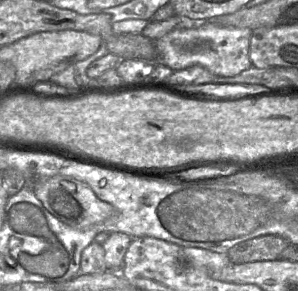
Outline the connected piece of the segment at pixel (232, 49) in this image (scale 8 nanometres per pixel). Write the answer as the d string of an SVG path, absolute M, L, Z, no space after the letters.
M208 21L173 30L154 41L157 64L163 64L173 71L199 65L215 76L236 76L252 66L249 57L251 35L249 28L223 27Z

